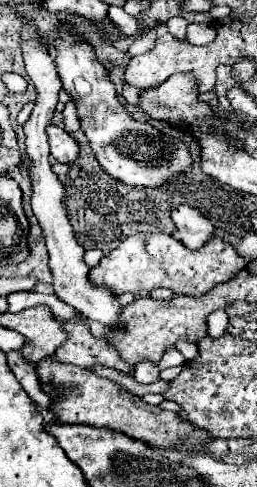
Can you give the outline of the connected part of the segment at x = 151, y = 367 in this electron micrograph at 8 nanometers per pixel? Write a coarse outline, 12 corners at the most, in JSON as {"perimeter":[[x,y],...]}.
{"perimeter":[[142,361],[134,367],[138,383],[154,383],[158,365]]}

